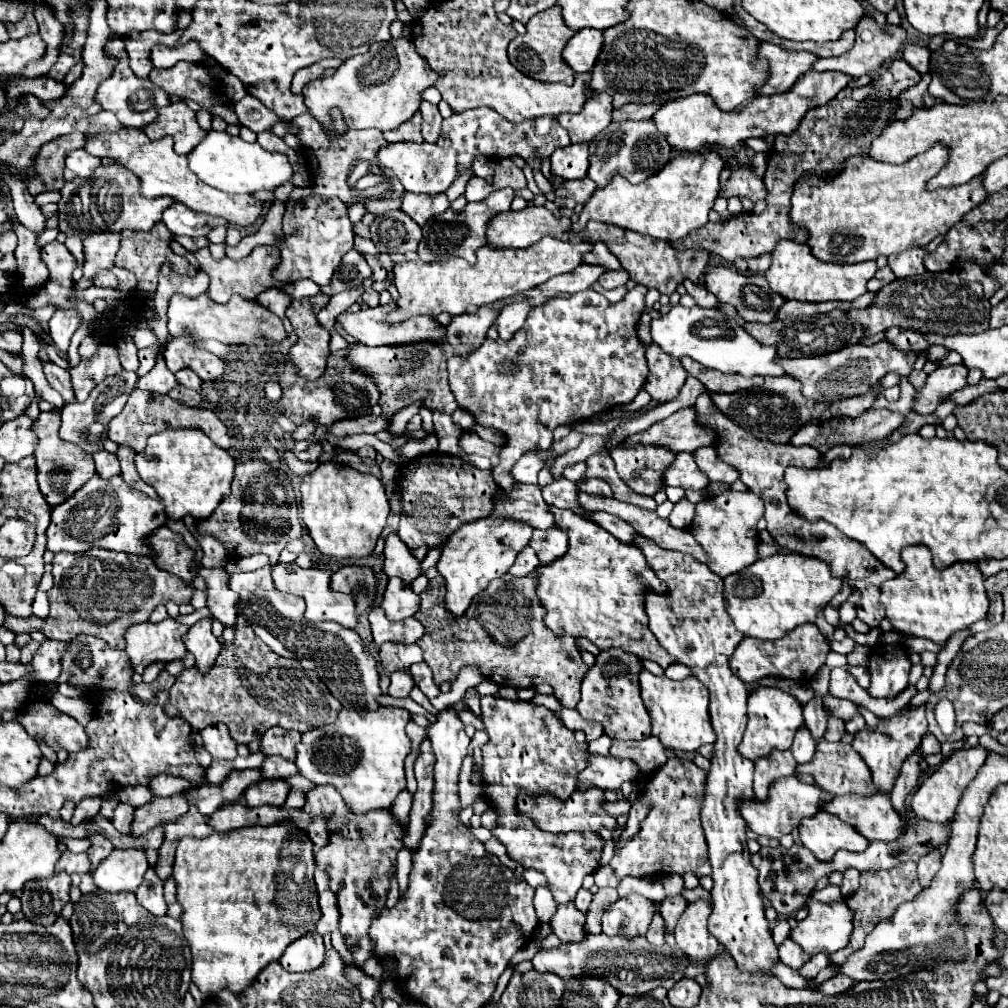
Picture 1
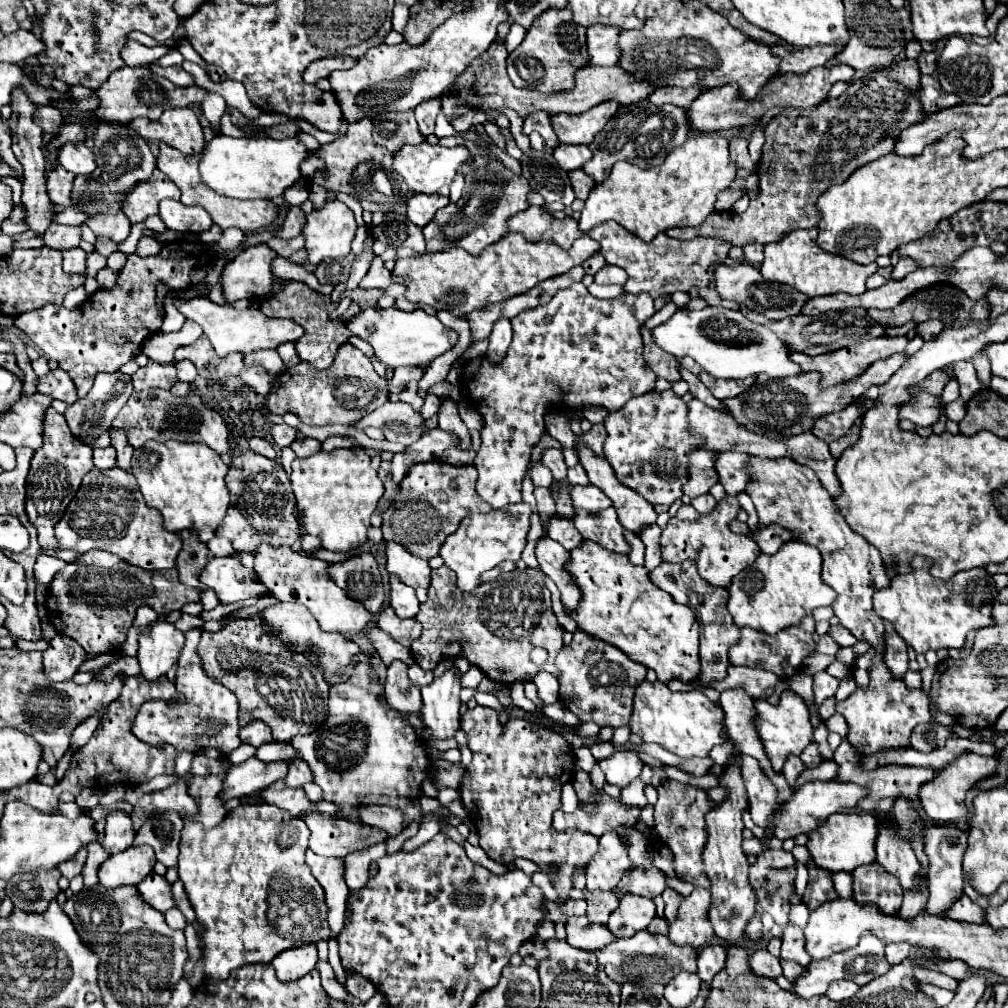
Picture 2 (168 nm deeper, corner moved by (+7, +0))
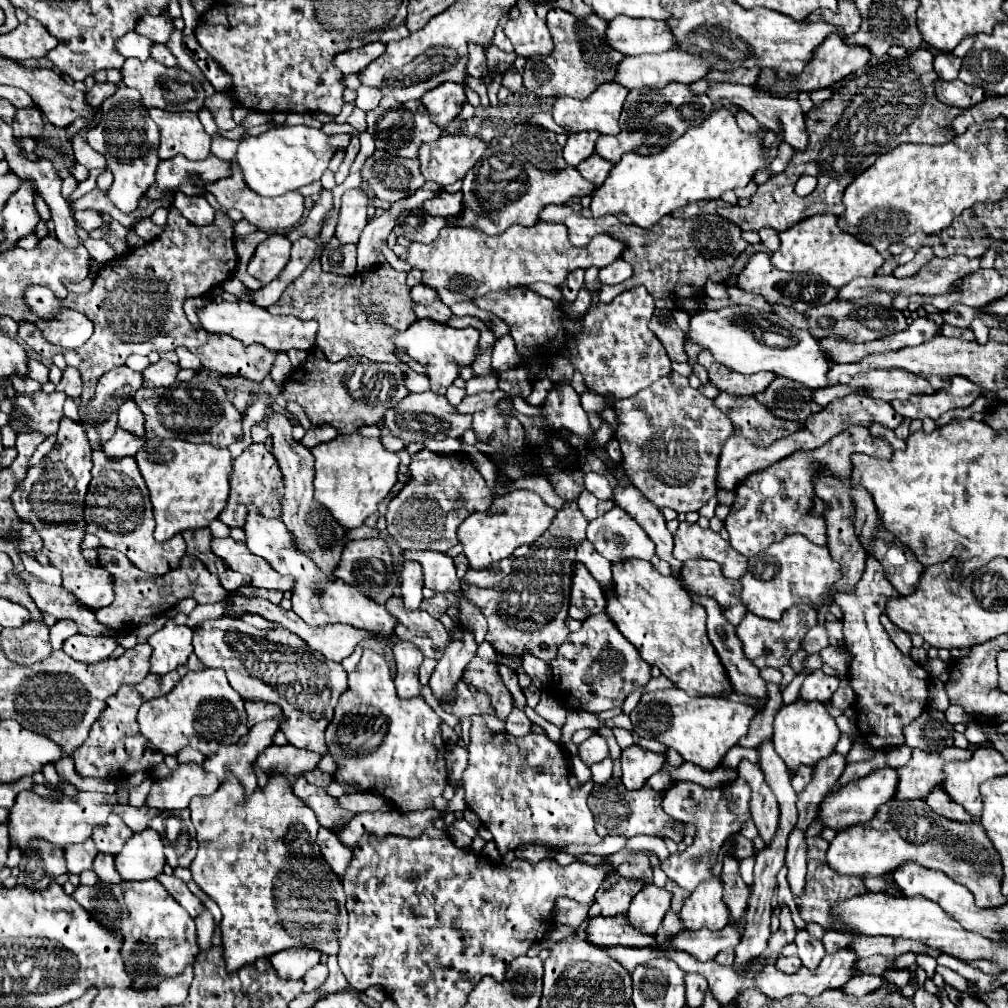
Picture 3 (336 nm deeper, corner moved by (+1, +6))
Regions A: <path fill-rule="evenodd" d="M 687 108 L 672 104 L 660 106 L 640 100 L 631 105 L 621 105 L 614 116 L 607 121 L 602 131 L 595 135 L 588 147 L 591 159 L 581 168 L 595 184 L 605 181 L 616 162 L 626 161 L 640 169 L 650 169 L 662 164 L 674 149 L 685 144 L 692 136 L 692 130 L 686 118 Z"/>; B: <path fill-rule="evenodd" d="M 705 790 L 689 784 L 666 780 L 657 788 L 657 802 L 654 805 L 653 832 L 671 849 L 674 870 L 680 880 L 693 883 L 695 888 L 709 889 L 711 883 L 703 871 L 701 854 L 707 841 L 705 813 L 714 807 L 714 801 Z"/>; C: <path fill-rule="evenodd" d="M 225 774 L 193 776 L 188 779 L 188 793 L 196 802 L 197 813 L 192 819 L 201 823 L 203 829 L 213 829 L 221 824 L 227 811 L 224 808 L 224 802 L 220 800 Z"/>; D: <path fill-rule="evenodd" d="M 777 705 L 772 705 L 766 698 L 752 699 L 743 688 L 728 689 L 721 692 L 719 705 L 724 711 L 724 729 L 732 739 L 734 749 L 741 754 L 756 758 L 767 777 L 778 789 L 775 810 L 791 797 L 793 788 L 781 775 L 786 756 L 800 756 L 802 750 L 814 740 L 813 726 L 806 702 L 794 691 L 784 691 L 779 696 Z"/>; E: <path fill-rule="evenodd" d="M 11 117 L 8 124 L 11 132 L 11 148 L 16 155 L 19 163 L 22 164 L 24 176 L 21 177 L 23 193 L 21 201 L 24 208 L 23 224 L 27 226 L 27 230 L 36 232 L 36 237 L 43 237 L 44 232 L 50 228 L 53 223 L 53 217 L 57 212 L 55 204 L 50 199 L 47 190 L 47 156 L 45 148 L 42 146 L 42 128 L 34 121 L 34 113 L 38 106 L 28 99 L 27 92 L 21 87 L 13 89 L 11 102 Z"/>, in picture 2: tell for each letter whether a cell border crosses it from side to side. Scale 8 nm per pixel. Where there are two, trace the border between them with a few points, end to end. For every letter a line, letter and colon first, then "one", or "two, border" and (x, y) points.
A: one
B: one
C: one
D: two, border (754, 699), (753, 725), (770, 766), (780, 774)
E: one

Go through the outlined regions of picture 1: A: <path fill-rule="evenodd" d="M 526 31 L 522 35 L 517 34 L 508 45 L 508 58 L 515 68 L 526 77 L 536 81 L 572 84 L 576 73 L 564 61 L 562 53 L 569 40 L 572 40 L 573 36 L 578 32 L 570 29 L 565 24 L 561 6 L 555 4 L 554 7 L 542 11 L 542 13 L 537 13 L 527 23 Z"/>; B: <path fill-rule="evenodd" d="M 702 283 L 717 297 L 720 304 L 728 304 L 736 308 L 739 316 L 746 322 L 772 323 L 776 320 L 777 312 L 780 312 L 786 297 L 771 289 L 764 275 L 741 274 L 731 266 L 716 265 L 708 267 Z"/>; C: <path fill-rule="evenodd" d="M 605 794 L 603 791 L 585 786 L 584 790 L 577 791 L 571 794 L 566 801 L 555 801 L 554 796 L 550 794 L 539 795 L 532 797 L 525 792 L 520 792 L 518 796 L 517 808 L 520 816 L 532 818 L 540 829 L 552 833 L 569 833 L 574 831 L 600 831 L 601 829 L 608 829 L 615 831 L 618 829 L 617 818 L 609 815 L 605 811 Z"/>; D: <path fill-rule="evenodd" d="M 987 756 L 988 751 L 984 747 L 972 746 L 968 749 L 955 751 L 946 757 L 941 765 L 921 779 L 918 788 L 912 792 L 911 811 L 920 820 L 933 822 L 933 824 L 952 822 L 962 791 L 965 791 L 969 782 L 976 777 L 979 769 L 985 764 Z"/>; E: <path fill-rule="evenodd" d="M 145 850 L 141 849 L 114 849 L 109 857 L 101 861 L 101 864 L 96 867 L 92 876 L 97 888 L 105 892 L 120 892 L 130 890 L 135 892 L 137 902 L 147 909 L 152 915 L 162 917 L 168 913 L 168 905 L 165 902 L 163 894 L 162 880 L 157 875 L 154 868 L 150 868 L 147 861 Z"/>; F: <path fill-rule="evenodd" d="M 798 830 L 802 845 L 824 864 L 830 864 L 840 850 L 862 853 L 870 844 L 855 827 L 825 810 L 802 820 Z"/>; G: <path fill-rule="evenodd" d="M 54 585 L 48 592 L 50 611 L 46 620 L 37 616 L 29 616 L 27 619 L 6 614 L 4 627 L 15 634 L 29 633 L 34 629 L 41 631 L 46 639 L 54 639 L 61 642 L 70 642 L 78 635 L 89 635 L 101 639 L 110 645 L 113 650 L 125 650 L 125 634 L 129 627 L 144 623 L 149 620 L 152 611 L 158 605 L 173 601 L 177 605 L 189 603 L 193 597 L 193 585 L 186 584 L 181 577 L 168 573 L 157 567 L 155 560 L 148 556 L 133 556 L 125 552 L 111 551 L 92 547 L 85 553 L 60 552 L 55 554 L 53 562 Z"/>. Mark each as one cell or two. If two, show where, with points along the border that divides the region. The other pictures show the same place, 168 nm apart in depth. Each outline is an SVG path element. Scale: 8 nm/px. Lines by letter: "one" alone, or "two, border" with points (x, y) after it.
A: one
B: one
C: one
D: one
E: two, border (150, 868), (143, 875), (143, 879), (134, 891)
F: one
G: one

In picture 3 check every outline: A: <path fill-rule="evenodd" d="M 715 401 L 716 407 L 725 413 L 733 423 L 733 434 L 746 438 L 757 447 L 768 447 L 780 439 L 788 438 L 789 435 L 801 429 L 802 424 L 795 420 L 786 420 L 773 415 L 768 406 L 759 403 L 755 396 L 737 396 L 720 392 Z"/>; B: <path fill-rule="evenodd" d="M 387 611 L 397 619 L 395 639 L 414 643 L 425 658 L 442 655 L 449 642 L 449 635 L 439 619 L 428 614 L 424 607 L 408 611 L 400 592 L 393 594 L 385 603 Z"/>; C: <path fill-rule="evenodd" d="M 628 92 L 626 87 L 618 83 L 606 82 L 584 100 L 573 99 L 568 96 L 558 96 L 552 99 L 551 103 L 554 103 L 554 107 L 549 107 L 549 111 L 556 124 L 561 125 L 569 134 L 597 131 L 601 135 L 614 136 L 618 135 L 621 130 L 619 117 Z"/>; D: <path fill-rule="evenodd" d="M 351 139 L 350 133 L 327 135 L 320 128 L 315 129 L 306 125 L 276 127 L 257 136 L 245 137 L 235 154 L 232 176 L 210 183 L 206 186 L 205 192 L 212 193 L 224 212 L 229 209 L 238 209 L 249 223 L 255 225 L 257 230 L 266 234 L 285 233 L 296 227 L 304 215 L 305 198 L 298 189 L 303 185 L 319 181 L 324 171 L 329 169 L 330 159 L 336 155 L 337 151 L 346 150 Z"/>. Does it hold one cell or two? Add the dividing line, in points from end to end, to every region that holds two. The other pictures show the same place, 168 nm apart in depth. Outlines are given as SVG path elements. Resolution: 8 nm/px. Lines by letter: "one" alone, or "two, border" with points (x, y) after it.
A: one
B: one
C: one
D: two, border (234, 165), (240, 168), (244, 181), (258, 194), (276, 196), (297, 190)

